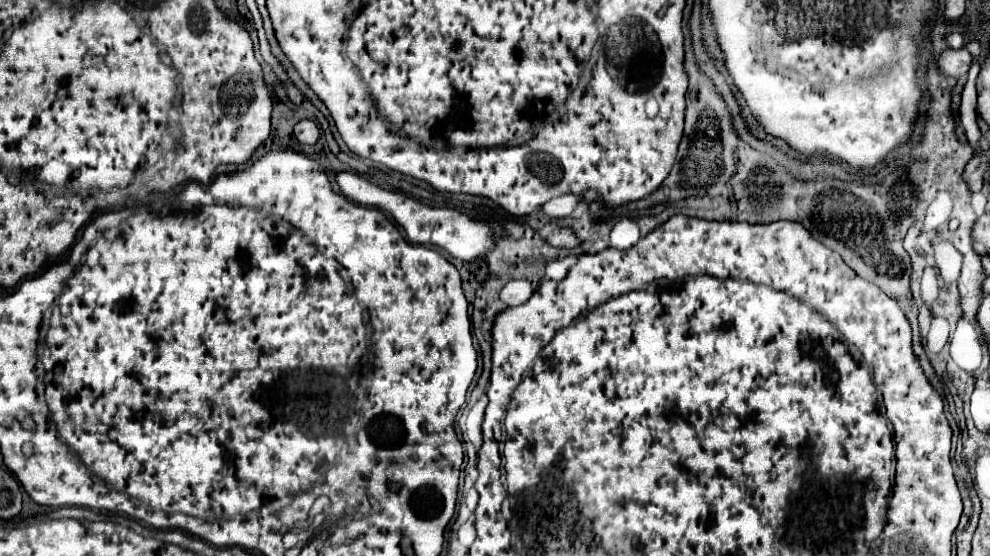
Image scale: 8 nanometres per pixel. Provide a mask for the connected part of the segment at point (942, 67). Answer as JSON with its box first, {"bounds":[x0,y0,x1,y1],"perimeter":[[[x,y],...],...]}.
{"bounds":[938,48,970,77],"perimeter":[[[965,48],[944,49],[938,59],[938,71],[944,77],[960,77],[970,69],[970,55]]]}

